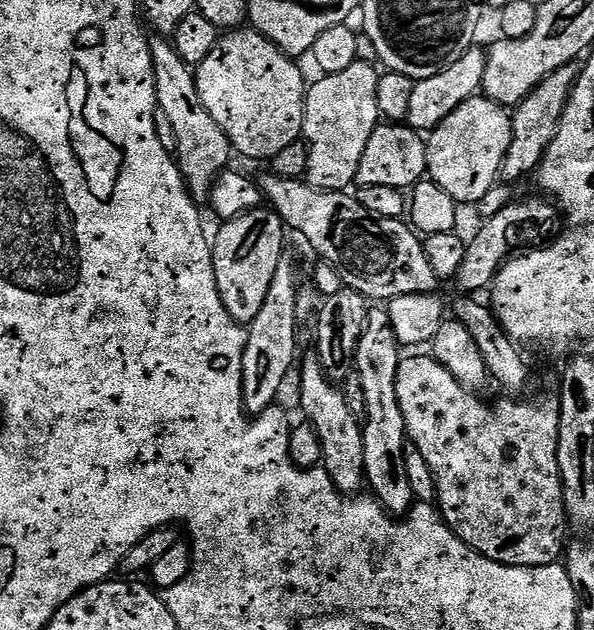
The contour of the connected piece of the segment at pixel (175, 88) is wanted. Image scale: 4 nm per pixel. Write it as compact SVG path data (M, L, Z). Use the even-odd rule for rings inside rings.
M155 34L150 37L150 42L158 111L165 113L173 125L177 137L177 150L173 155L179 165L179 173L187 184L187 191L190 192L192 200L210 201L211 187L215 185L215 179L228 167L227 159L233 156L231 143L221 126L213 122L213 114L205 110L205 102L201 102L192 65L184 62L170 39Z

